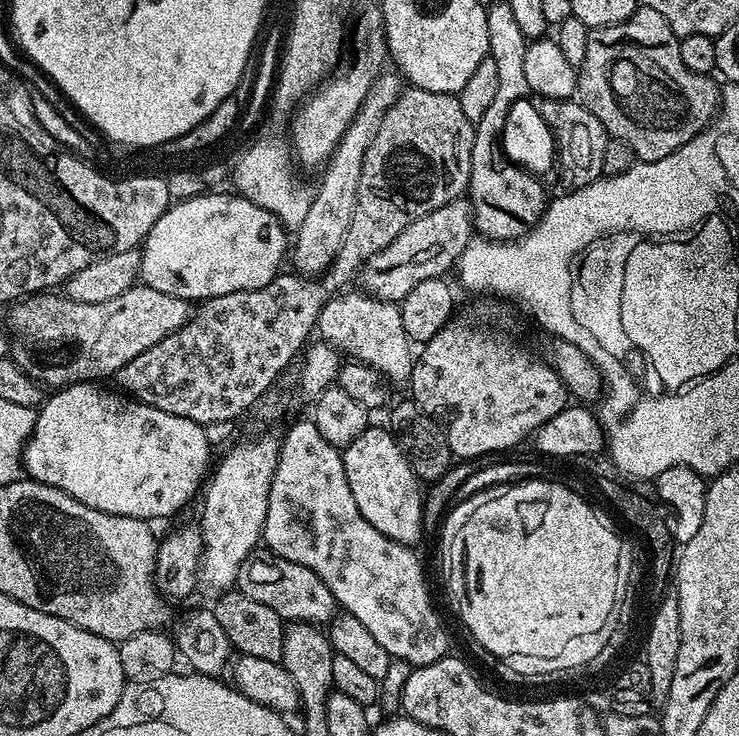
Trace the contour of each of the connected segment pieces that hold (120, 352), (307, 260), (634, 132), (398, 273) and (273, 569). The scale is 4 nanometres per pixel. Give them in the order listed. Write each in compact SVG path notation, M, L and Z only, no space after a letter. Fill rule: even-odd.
M142 282L130 290L118 294L118 298L110 298L110 302L74 302L66 294L33 294L7 309L6 327L10 333L10 356L30 378L34 378L42 386L52 390L68 387L69 384L81 382L104 382L104 379L115 377L126 362L131 362L142 354L142 350L150 350L150 346L158 346L162 338L178 331L190 315L189 301L162 294L153 288L147 288Z
M388 71L376 77L362 106L354 114L348 129L336 144L336 149L323 167L324 177L321 178L320 185L315 185L310 210L302 226L295 229L294 243L290 248L290 260L296 263L296 268L300 271L297 273L305 277L316 278L327 272L338 250L342 250L346 230L350 230L350 218L354 214L354 206L358 198L358 178L362 178L362 162L366 158L366 150L370 142L374 142L374 134L378 134L378 126L382 126L382 118L386 110L394 106L402 91L401 77L395 71Z
M643 6L614 26L588 33L586 58L582 58L576 78L578 99L602 122L611 139L626 142L634 150L637 161L666 158L716 119L721 85L686 70L680 41L658 10Z
M464 198L452 200L406 226L390 246L367 260L358 273L359 287L367 295L377 296L380 300L404 300L418 282L426 282L435 276L443 277L444 271L459 261L462 250L466 250L473 238L472 205Z
M267 550L254 551L240 563L235 587L242 594L246 594L246 598L254 598L254 602L262 602L262 606L270 606L270 610L274 610L274 614L278 614L285 622L324 626L332 621L338 611L334 594L330 594L326 582L322 582L322 578L318 578L318 574L314 574L314 570L293 560L276 556Z

